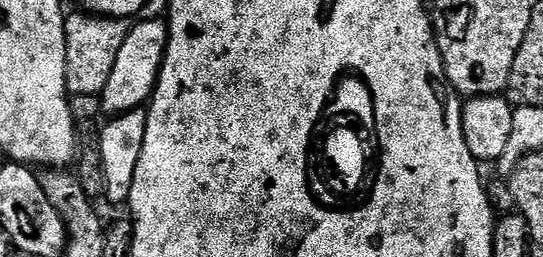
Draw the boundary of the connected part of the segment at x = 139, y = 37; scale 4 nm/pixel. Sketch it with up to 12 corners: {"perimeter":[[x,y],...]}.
{"perimeter":[[163,17],[129,25],[99,94],[105,115],[141,109],[168,47]]}

